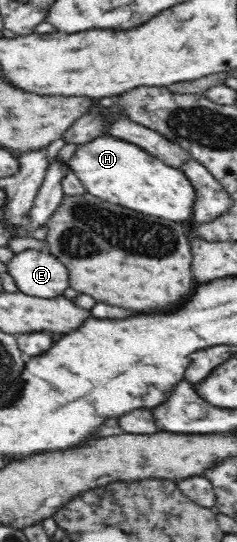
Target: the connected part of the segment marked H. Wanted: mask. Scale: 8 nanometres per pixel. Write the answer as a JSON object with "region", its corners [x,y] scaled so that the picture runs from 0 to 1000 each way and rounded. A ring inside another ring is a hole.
{"region":[[[439,247],[430,253],[329,269],[287,304],[342,334],[342,339],[354,341],[359,354],[376,354],[447,373],[785,415],[810,410],[819,345],[802,341],[797,330],[759,314],[709,306],[696,299],[570,266]]]}

